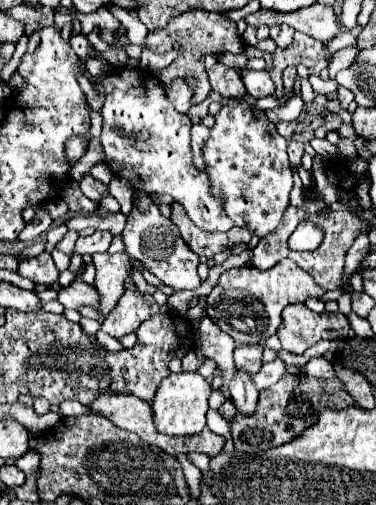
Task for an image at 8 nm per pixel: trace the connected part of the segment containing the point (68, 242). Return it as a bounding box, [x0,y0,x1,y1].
[55,231,79,257]

